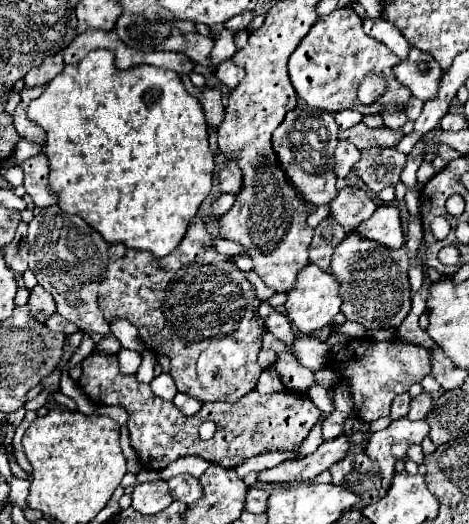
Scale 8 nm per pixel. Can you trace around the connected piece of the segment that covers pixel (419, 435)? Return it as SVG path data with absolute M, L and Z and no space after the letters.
M408 417L396 419L390 423L390 427L370 435L366 451L380 465L380 473L382 473L379 499L386 495L386 491L392 485L392 477L396 473L396 469L394 469L396 461L404 459L408 447L414 443L420 443L426 435L428 435L428 423L424 419L410 421Z

